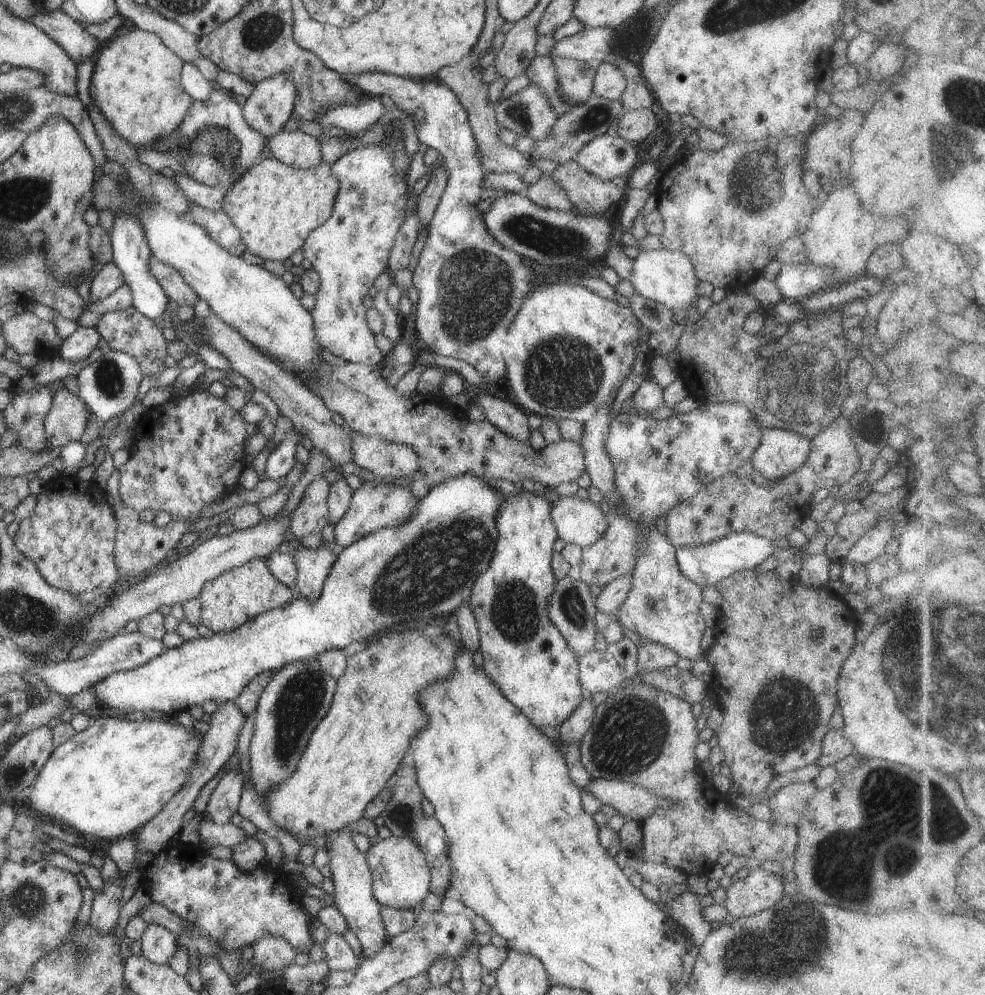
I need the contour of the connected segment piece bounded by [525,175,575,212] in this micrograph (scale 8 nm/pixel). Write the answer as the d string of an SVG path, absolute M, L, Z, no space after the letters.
M542 175L535 184L526 188L525 193L534 204L542 208L564 212L575 210L564 188L551 175Z

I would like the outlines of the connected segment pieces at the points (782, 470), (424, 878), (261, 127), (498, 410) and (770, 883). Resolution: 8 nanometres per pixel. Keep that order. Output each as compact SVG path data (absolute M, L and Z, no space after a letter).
M763 428L760 445L750 458L754 470L771 482L780 481L805 464L811 440L793 431Z
M408 836L379 839L365 853L373 878L373 891L381 906L414 908L429 893L431 870L420 846Z
M274 74L260 80L243 105L246 124L264 138L278 134L294 110L296 86L286 74Z
M480 394L478 404L484 413L484 419L496 426L500 432L520 442L529 442L531 430L527 416L514 404L491 394Z
M761 868L751 871L743 880L733 882L726 890L724 906L730 919L765 911L780 902L785 895L780 878Z

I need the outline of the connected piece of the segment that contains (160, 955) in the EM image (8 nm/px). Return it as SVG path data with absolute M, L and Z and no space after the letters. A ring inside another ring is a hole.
M159 922L149 924L142 937L142 953L156 964L168 964L176 954L176 937Z

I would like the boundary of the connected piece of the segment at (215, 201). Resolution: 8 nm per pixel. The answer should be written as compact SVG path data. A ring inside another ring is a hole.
M180 172L176 173L173 179L178 184L178 188L186 194L186 198L194 204L210 210L222 211L222 204L224 202L223 190L202 184L190 178L187 174Z

